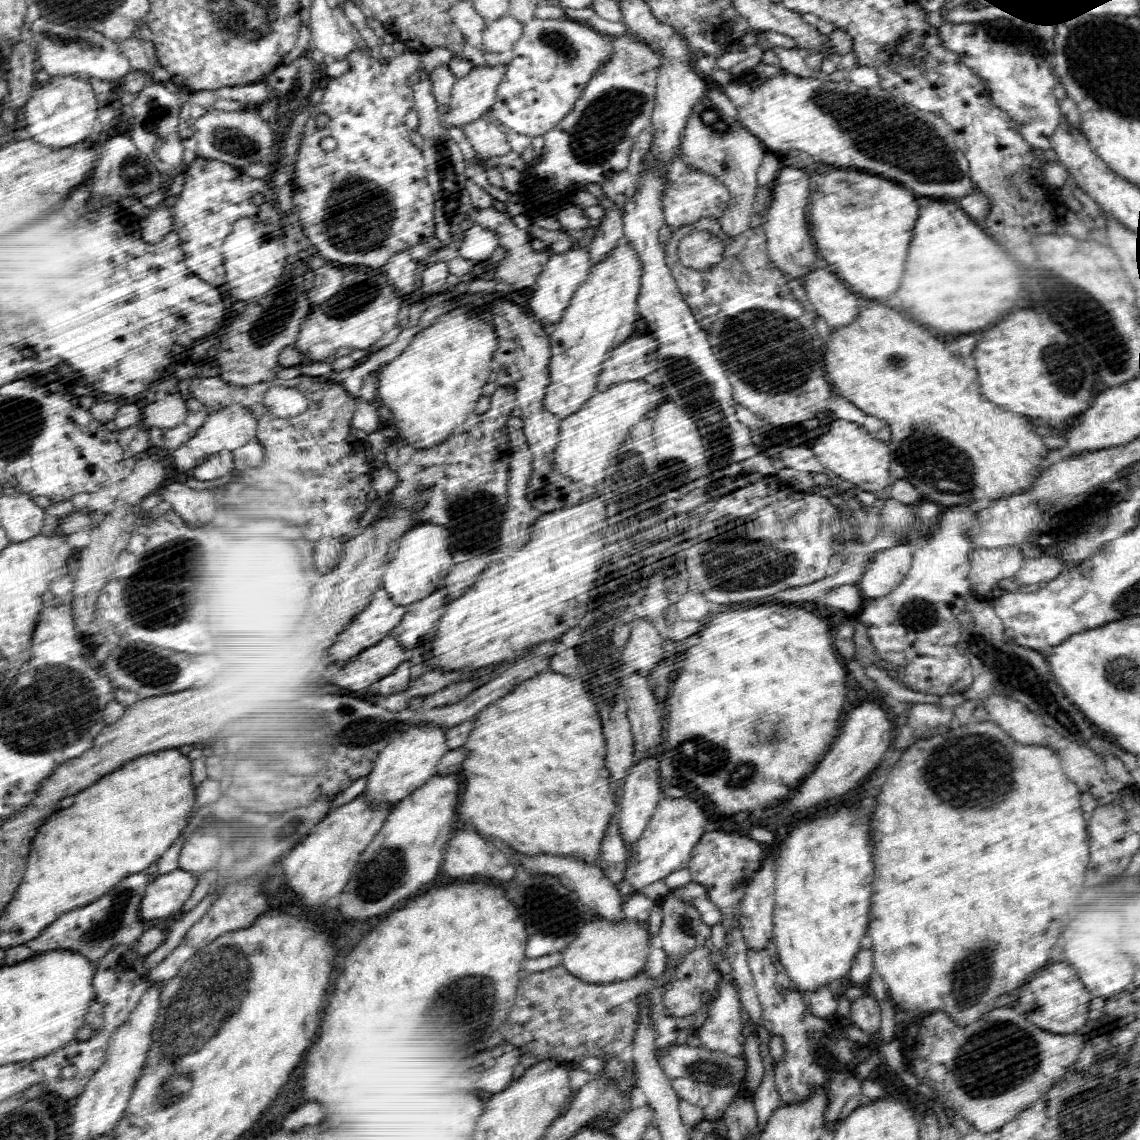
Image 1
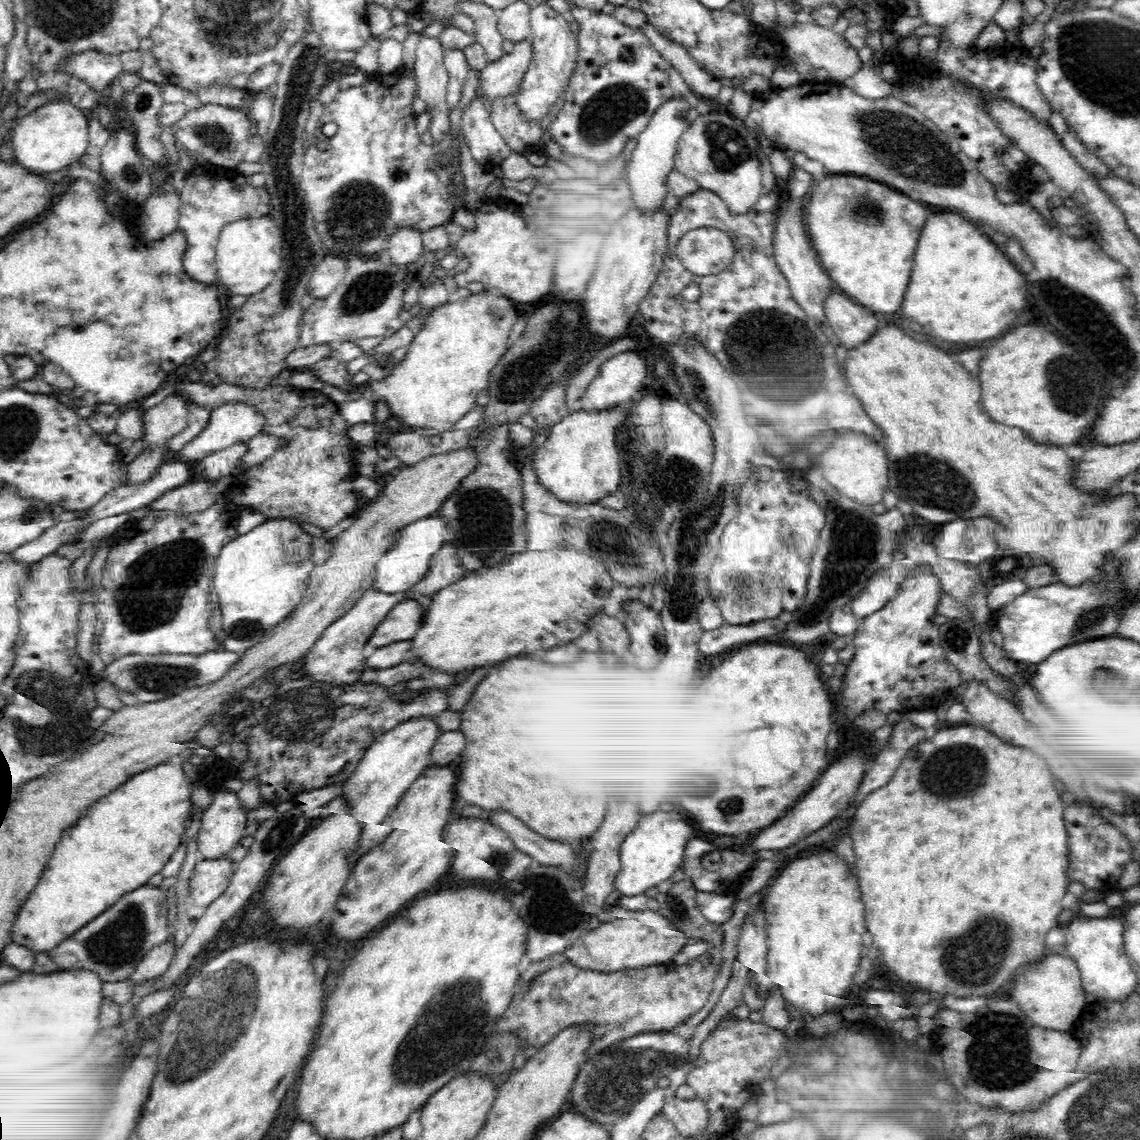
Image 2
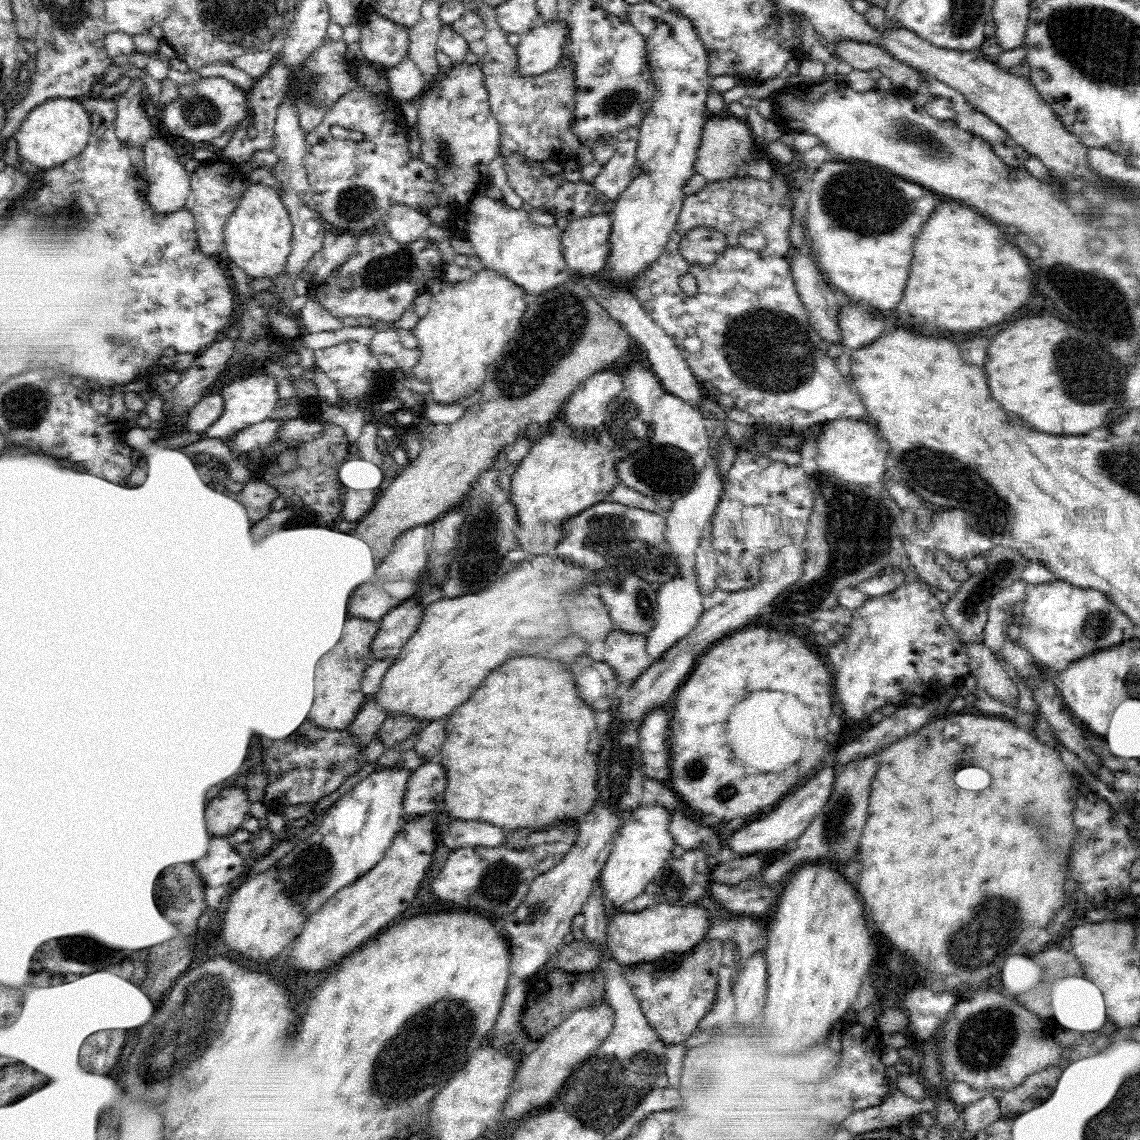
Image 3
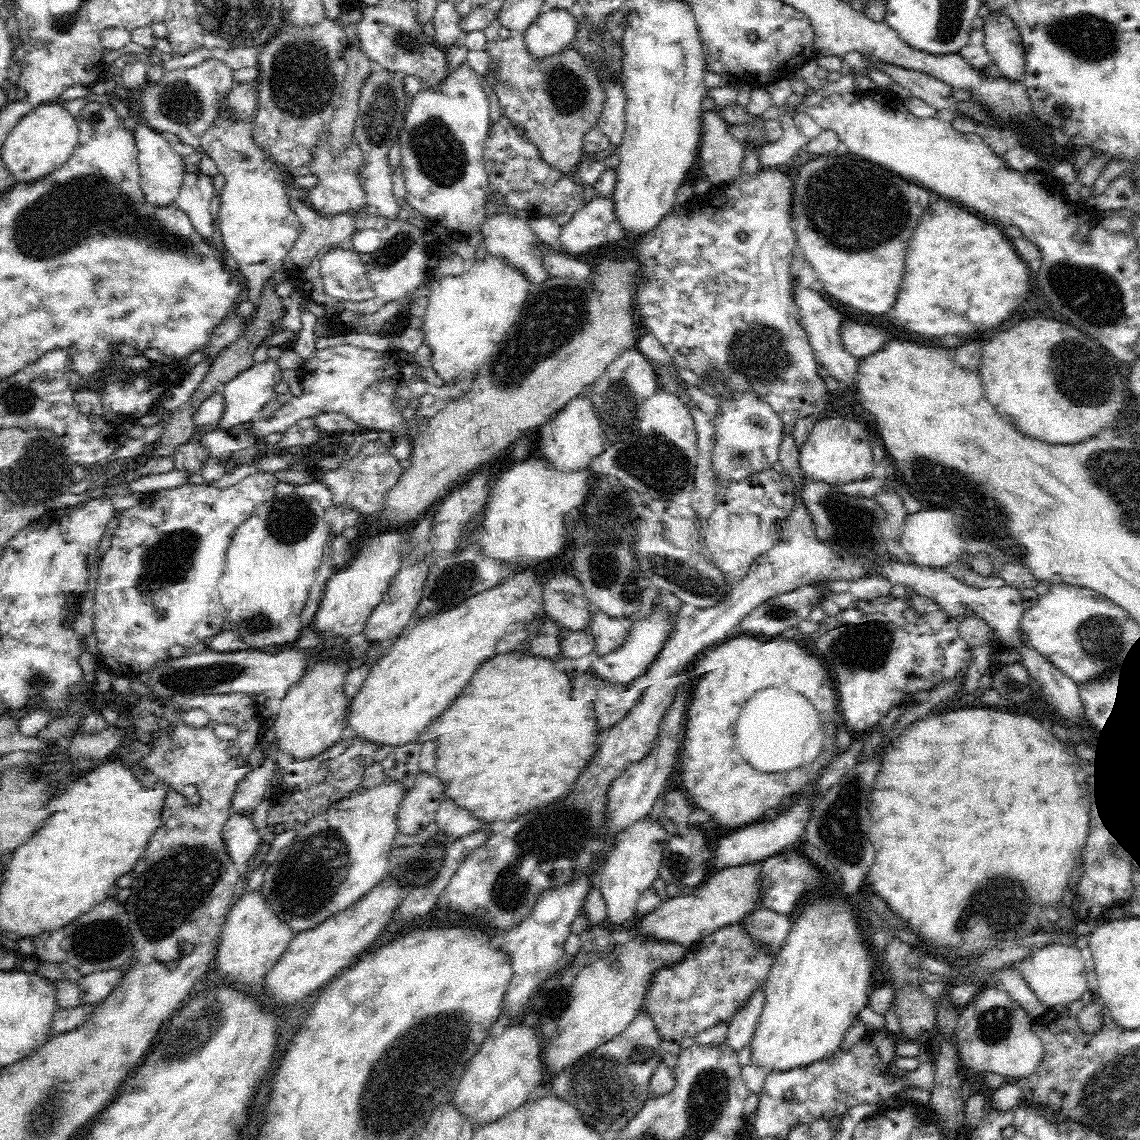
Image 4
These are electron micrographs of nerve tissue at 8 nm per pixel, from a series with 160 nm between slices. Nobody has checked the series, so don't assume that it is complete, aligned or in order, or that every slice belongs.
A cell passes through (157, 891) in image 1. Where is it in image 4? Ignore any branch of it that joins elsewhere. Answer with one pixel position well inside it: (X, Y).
(241, 839)

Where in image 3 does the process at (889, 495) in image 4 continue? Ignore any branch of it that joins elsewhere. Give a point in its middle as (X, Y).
(922, 560)

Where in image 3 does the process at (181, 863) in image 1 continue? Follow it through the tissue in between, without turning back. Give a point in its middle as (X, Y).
(227, 812)

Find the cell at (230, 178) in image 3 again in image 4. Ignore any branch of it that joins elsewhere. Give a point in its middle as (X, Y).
(197, 192)

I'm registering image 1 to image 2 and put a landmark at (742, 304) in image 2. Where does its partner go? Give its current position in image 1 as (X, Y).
(737, 301)

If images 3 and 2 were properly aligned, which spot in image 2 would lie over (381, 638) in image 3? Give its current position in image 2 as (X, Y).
(387, 617)

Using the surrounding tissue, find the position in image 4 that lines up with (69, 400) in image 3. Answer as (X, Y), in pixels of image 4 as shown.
(59, 402)

